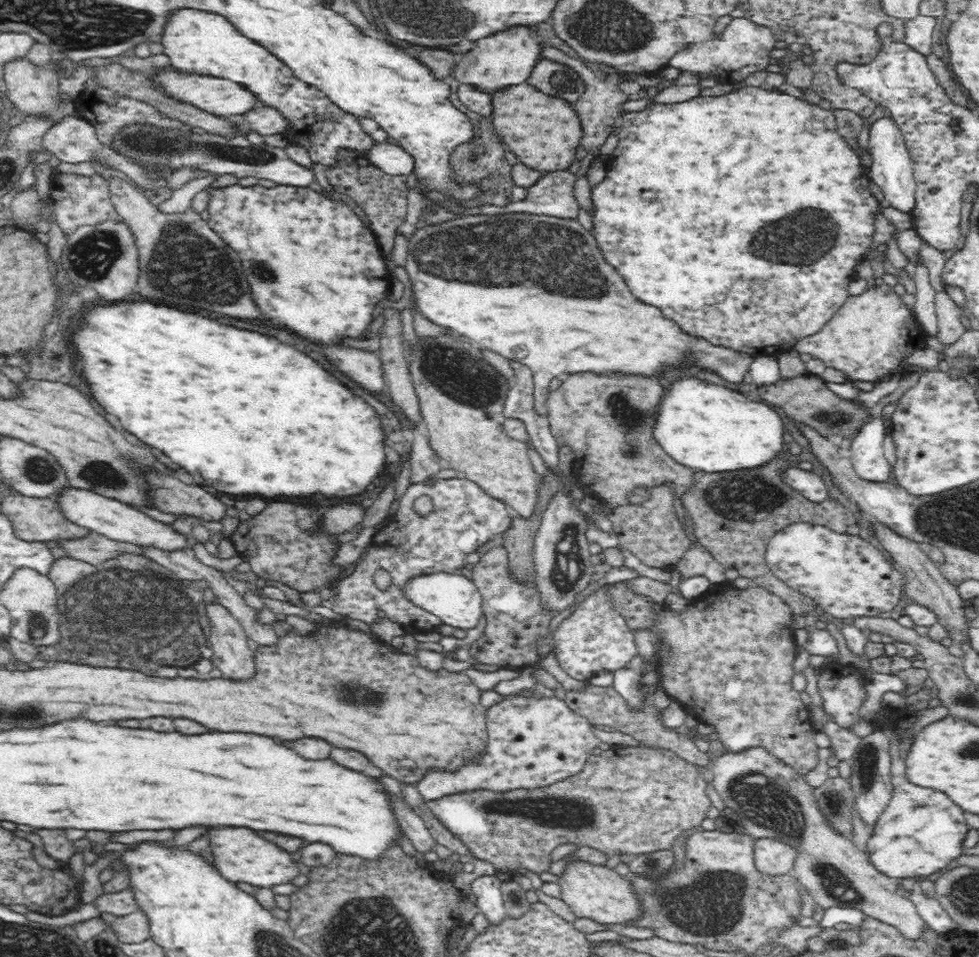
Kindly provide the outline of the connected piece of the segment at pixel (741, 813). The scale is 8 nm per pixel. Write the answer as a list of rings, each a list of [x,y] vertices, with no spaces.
[[[760,747],[726,753],[714,760],[710,770],[716,792],[725,802],[725,807],[737,816],[730,819],[719,813],[714,819],[715,830],[746,832],[755,838],[784,836],[780,840],[792,844],[799,852],[792,872],[820,908],[856,908],[874,920],[893,926],[906,940],[922,938],[928,926],[916,906],[900,891],[896,880],[882,874],[870,862],[866,851],[860,851],[850,838],[831,830],[802,774]]]

